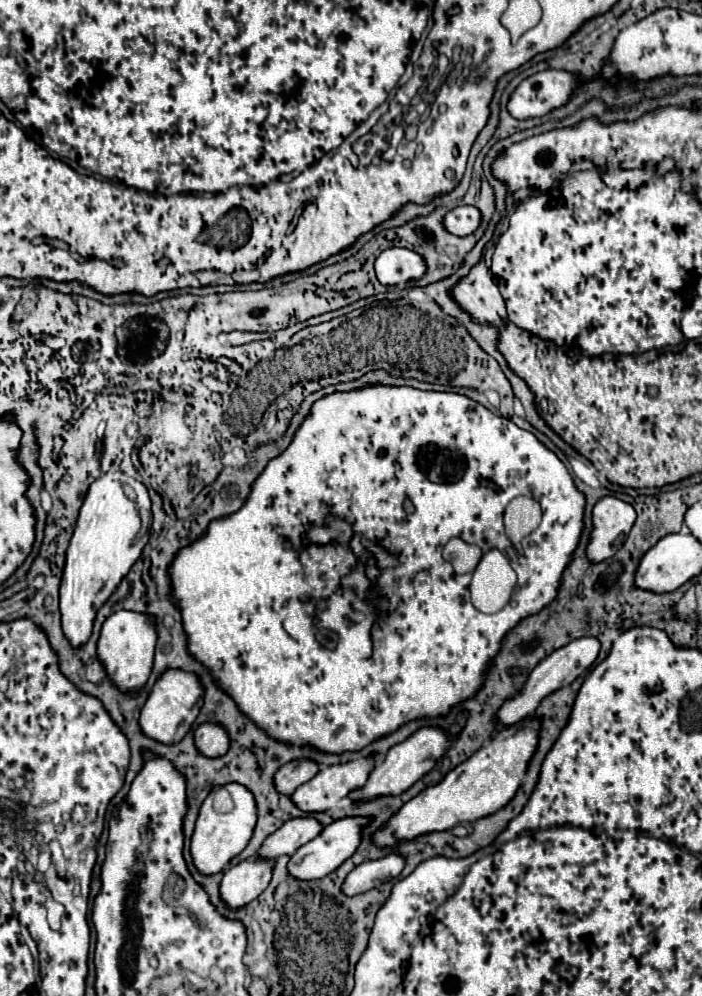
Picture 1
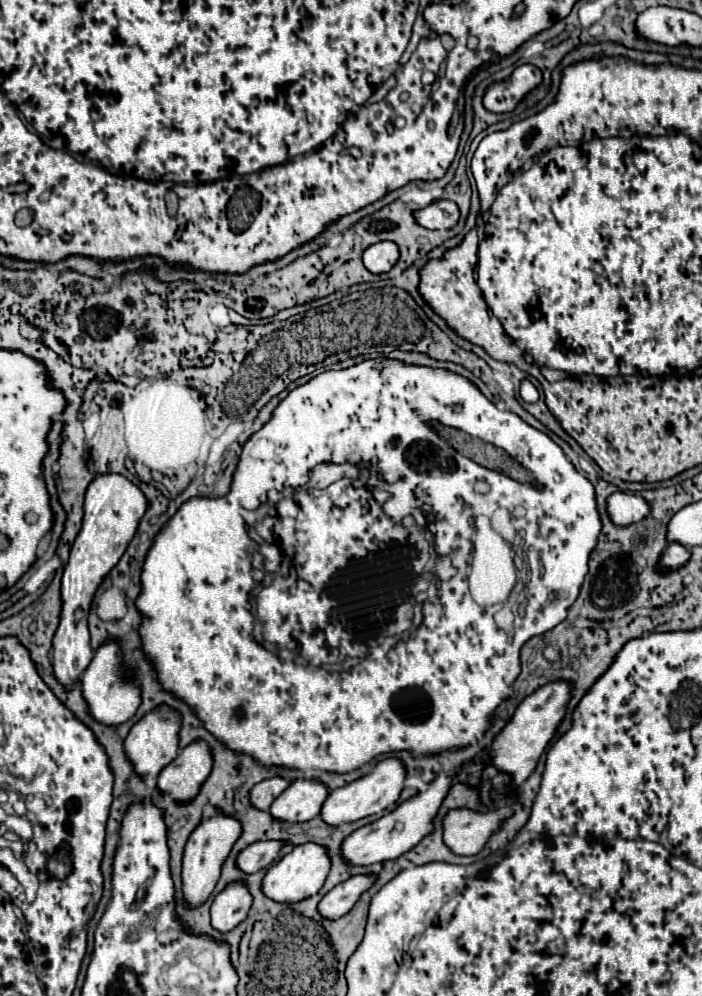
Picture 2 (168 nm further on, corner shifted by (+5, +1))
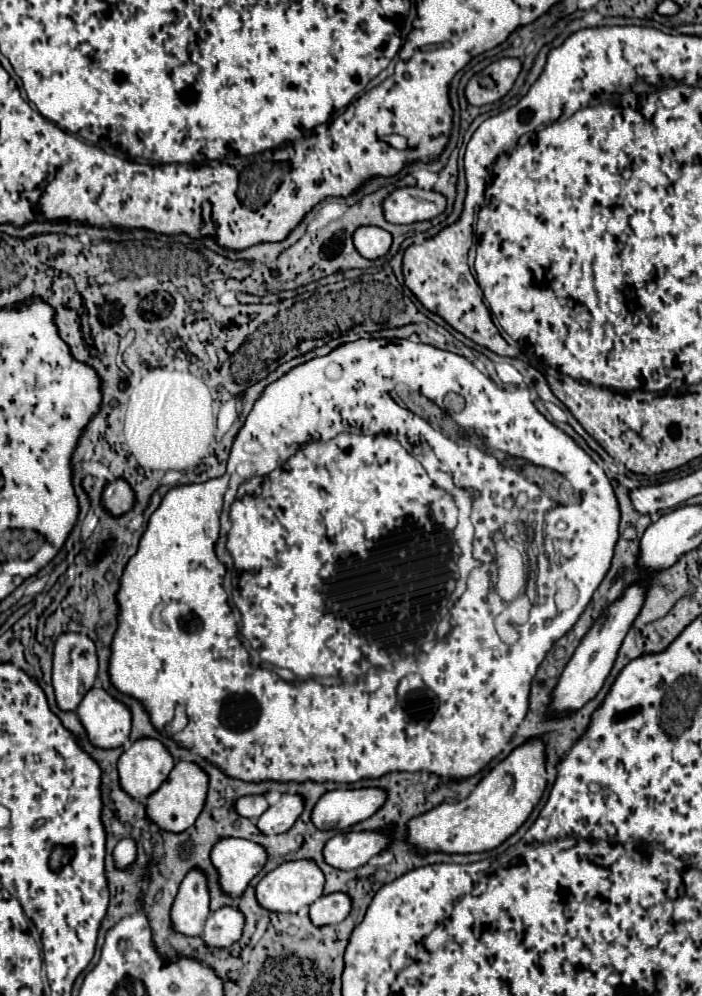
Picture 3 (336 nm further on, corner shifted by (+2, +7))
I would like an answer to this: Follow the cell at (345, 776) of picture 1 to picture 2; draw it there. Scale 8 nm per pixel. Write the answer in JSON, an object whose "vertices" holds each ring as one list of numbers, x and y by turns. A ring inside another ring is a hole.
{"vertices":[[294,780,270,806,270,814,278,820,306,822,320,816,322,804,326,802,330,790,320,780]]}

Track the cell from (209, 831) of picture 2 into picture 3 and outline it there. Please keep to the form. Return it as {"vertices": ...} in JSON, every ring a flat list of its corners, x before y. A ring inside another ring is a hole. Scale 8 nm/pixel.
{"vertices":[[191,870,181,882,179,894,171,906,171,926,183,936,201,936,209,916,209,892,205,876]]}

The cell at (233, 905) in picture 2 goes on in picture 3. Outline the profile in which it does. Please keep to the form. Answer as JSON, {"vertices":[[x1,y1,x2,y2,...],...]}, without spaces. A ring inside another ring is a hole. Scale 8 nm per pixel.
{"vertices":[[225,906,207,918,201,938,209,948,229,948,241,938,243,922,245,918,237,908]]}

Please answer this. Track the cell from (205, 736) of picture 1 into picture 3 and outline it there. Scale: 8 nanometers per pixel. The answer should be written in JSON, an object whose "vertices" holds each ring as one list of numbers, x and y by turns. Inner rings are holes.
{"vertices":[[177,762,169,778,161,784,161,788,147,798,147,804,145,804,147,818,153,824,157,824,161,830,175,832,175,834,185,832,195,824,197,816,201,814,205,796,207,796,207,774,193,762]]}

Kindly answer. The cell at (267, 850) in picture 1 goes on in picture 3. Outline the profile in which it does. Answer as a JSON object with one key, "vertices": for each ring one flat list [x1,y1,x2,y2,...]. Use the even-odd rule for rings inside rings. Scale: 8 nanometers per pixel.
{"vertices":[[219,838,211,848,211,862,219,872,219,888,239,898,265,864,265,850,243,838]]}

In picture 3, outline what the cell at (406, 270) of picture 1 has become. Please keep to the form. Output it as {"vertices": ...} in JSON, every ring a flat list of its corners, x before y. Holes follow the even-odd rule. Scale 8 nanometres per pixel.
{"vertices":[[359,226,353,232,353,244,361,256,375,260,387,254,391,246,391,234,377,226]]}

